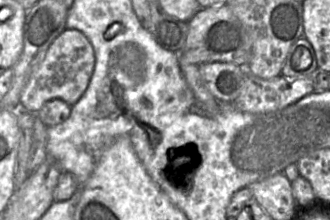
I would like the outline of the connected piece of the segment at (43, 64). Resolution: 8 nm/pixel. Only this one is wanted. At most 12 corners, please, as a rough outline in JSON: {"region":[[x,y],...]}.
{"region":[[64,31],[34,67],[20,107],[74,105],[95,67],[87,37]]}

